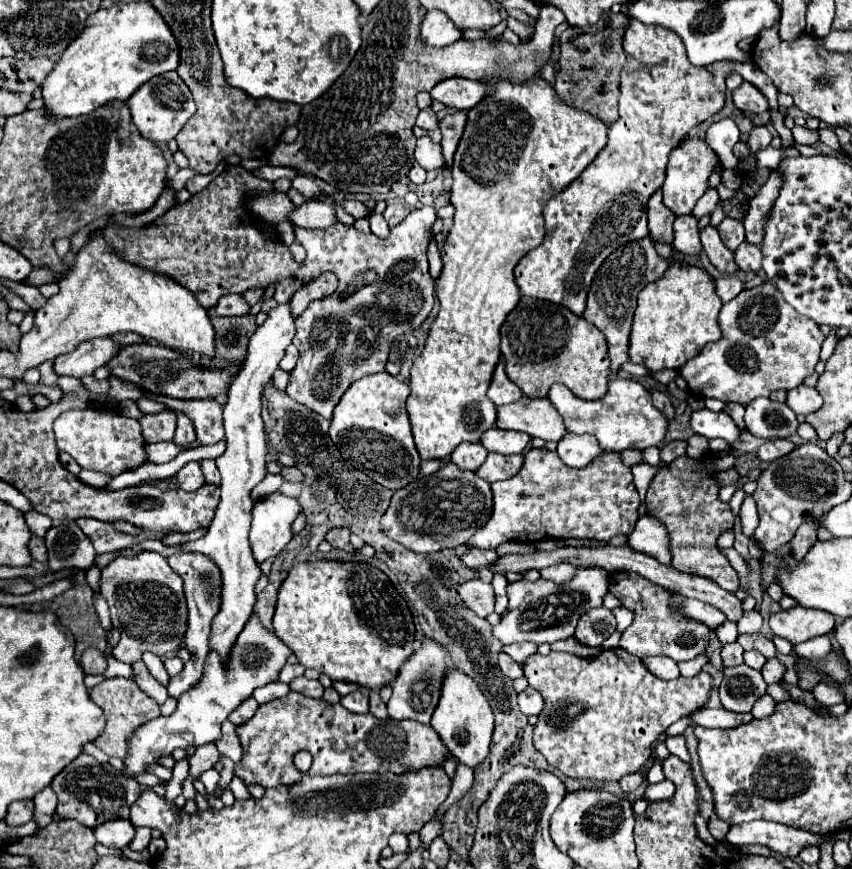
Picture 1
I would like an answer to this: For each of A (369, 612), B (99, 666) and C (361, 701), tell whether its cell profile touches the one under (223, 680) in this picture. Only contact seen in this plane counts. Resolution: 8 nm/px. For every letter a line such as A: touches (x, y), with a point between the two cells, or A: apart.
A: touches (282, 641)
B: apart
C: apart

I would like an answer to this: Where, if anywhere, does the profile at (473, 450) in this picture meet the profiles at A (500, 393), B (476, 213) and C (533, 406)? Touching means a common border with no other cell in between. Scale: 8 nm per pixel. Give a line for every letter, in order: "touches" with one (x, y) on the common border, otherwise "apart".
A: apart
B: touches (462, 443)
C: apart

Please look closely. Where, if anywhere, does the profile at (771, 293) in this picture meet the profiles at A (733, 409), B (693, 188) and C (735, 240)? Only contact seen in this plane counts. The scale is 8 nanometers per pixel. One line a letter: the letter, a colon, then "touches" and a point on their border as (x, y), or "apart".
A: touches (736, 402)
B: apart
C: apart

